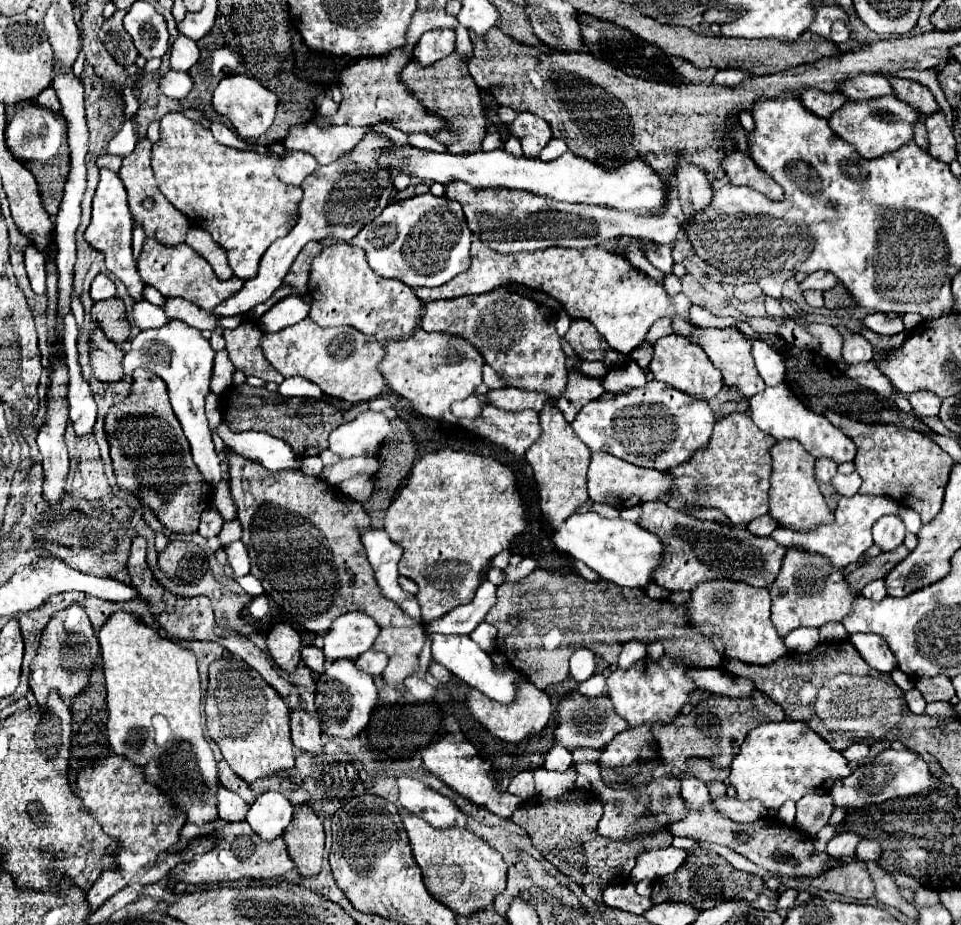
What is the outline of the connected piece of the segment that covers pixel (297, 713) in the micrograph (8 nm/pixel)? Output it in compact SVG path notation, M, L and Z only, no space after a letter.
M295 707L289 713L291 717L291 741L295 749L317 753L323 747L323 735L319 729L319 721L311 717L303 707Z

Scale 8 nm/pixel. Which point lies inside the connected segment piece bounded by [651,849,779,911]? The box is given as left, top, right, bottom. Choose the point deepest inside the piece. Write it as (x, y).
(704, 879)

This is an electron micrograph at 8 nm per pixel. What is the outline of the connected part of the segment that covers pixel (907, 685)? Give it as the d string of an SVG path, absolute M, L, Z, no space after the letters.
M895 669L893 673L891 673L891 677L893 677L893 681L903 689L903 691L909 691L909 689L913 689L915 687L915 681L911 679L911 677L907 677L903 671L899 671L899 669Z

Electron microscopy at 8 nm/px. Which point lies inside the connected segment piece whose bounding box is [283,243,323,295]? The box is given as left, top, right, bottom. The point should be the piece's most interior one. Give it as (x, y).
(298, 275)

